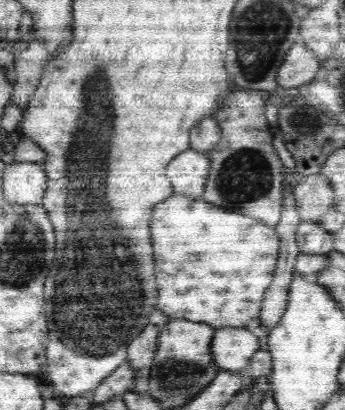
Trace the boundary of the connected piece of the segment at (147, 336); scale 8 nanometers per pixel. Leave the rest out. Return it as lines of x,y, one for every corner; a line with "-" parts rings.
148,324
136,339
127,345
127,361
130,362
134,375
146,371
153,362
158,335
160,335
158,325

